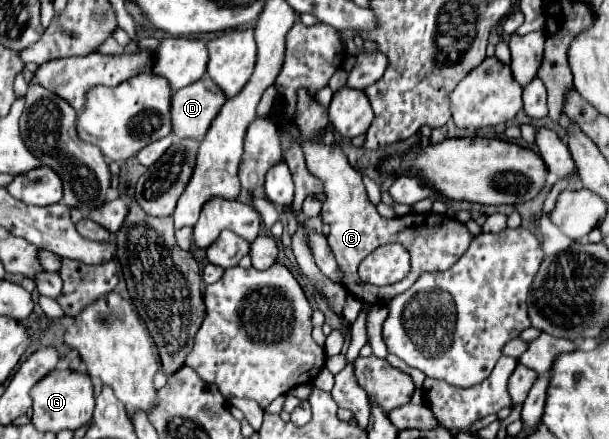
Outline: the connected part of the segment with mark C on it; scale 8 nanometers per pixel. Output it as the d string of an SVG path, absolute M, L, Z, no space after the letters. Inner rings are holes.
M306 91L298 93L296 123L306 139L302 151L304 151L308 169L326 183L324 185L326 201L322 205L320 215L322 215L322 221L330 225L328 245L342 271L342 285L346 287L348 295L352 295L358 301L368 303L368 305L388 305L396 295L400 295L402 291L408 291L408 287L414 285L414 281L420 277L422 271L444 271L444 269L452 267L452 263L456 263L456 259L460 259L460 255L464 255L464 251L468 251L468 243L472 241L472 235L466 229L466 225L460 223L458 219L450 219L446 215L438 215L432 211L430 213L408 213L408 215L394 217L394 219L380 217L376 207L370 203L370 199L366 195L360 173L354 167L350 167L342 149L336 143L322 145L318 141L318 133L324 127L328 127L328 113L320 107L320 103L316 99L312 101ZM386 243L402 243L410 251L410 257L414 259L414 271L410 271L410 275L406 279L386 285L386 287L368 285L358 277L358 265L376 247L386 245Z

